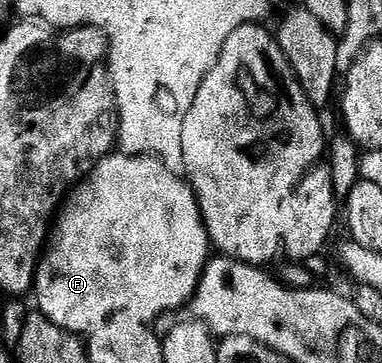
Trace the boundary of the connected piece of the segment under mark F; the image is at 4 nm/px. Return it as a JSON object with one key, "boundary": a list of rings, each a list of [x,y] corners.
{"boundary":[[[112,153],[97,163],[95,167],[87,174],[87,178],[82,180],[68,194],[61,210],[58,212],[57,218],[53,223],[53,230],[49,236],[49,246],[46,248],[45,254],[40,258],[39,270],[35,273],[34,294],[39,294],[38,310],[42,311],[49,321],[53,322],[64,332],[74,333],[76,336],[86,336],[95,330],[104,318],[103,309],[107,311],[107,303],[103,303],[103,299],[111,297],[111,295],[155,295],[153,299],[163,299],[163,295],[173,297],[173,305],[179,306],[180,309],[186,308],[191,302],[191,298],[195,296],[195,290],[199,287],[199,279],[203,276],[202,271],[191,271],[191,255],[183,255],[183,251],[155,251],[155,243],[179,243],[179,239],[187,239],[187,243],[191,243],[191,239],[203,239],[203,234],[207,232],[207,227],[203,224],[203,214],[199,211],[199,200],[195,197],[195,192],[182,178],[178,179],[169,168],[155,157],[144,157],[141,155],[125,155],[122,153]]]}

